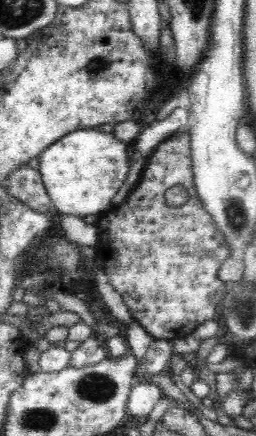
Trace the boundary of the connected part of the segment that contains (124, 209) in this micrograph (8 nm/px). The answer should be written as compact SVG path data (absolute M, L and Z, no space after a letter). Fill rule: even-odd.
M179 131L158 144L144 169L137 188L116 208L100 215L97 221L99 260L109 284L121 294L135 322L154 339L173 341L175 338L191 335L209 320L218 319L216 308L225 296L227 285L217 279L217 270L229 258L229 244L195 192L188 131ZM175 185L185 187L189 200L183 205L172 207L165 202L164 194Z

